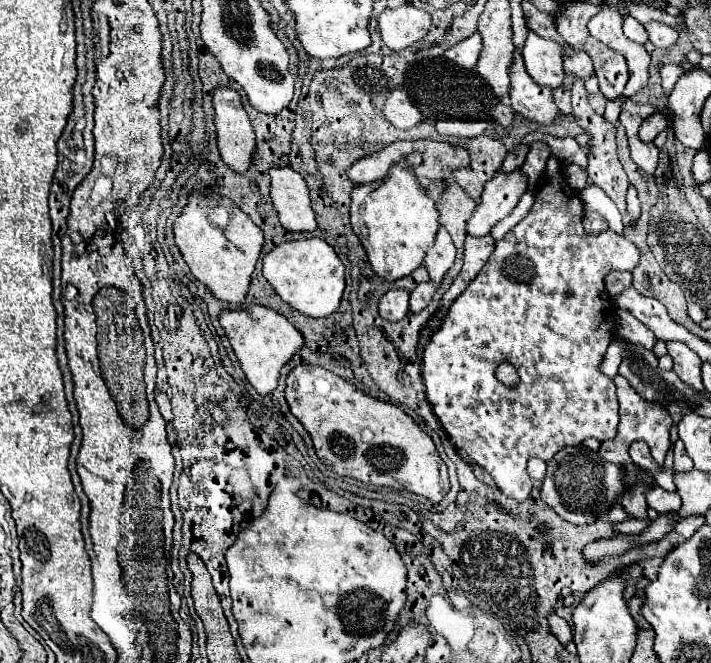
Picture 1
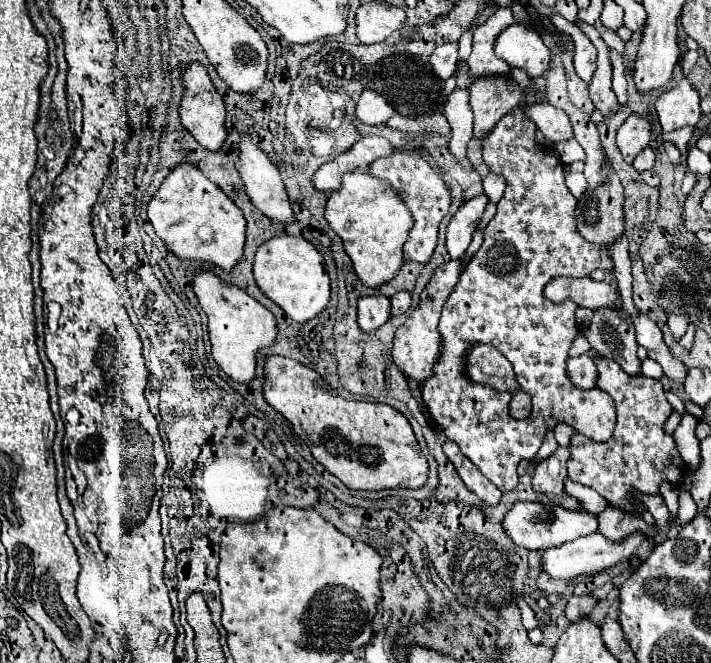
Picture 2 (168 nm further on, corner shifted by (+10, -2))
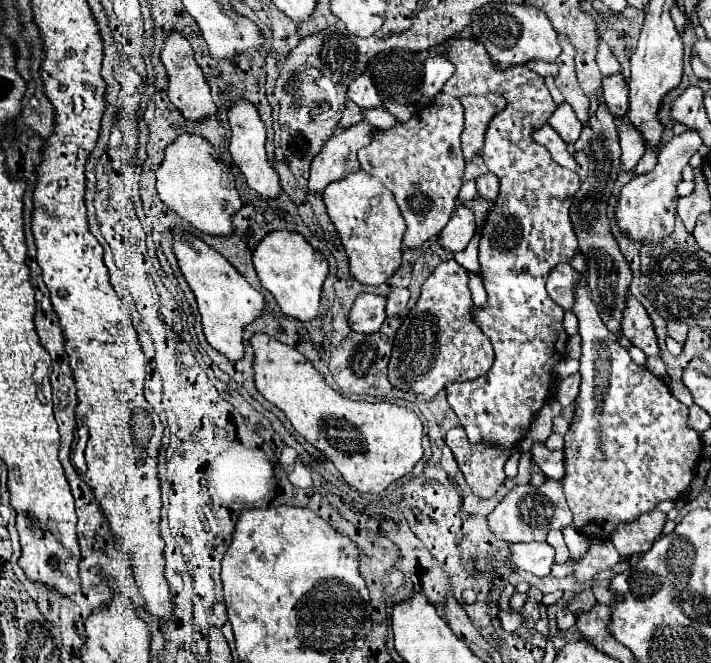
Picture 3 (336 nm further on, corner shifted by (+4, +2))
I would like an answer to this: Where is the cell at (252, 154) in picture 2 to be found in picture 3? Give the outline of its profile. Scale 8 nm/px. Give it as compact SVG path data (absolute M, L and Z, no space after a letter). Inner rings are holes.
M237 99L227 115L229 115L229 125L231 125L231 145L229 145L229 151L231 151L231 157L233 157L233 163L241 169L241 173L245 175L247 185L251 189L255 189L261 197L277 199L283 193L283 189L279 185L279 175L277 175L275 167L267 161L267 153L265 153L265 125L259 119L257 109L249 101Z

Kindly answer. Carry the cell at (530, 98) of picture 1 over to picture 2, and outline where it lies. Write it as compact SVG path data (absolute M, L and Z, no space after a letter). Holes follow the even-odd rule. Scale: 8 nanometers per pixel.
M547 101L529 105L529 119L533 119L533 123L537 123L537 129L553 143L567 141L573 137L569 117L561 109L549 105Z

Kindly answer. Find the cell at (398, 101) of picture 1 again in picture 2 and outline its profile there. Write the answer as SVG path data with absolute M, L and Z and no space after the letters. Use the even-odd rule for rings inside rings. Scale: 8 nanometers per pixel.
M365 89L355 105L355 115L361 123L367 125L381 125L393 115L393 107L375 91Z

